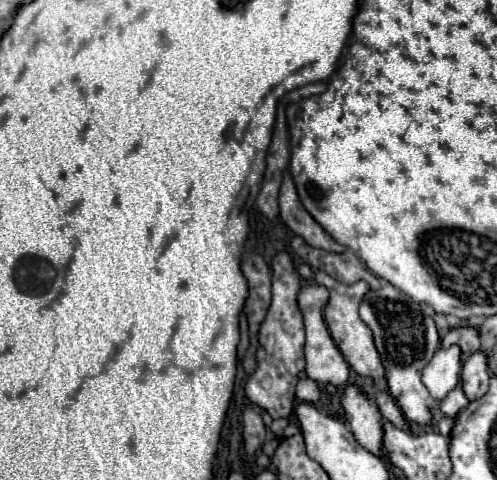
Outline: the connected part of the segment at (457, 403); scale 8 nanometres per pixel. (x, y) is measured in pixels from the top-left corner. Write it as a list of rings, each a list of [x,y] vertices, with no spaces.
[[[457,387],[457,389],[453,389],[453,391],[441,401],[441,411],[443,411],[445,415],[449,415],[449,417],[455,417],[461,409],[465,409],[465,405],[469,405],[469,399],[465,397],[463,389]]]

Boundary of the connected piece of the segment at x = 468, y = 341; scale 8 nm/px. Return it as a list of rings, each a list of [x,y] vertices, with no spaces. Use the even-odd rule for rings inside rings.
[[[455,327],[455,329],[451,329],[443,337],[443,347],[449,347],[449,345],[459,345],[461,351],[467,353],[467,355],[475,353],[481,347],[479,329],[475,329],[475,327]]]

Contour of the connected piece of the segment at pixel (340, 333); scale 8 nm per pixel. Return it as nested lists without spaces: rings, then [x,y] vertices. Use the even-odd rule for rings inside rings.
[[[317,271],[313,275],[313,279],[315,279],[315,283],[325,285],[329,289],[329,301],[325,305],[325,315],[323,317],[325,317],[325,323],[327,323],[327,327],[331,331],[331,337],[333,337],[335,345],[343,353],[343,357],[349,363],[349,367],[355,373],[365,375],[365,377],[371,377],[371,379],[383,377],[383,365],[381,365],[379,353],[375,351],[375,345],[373,345],[373,333],[359,319],[359,301],[369,291],[369,285],[365,281],[357,281],[353,285],[341,285],[339,281],[331,279],[327,273],[321,273],[321,271]]]

